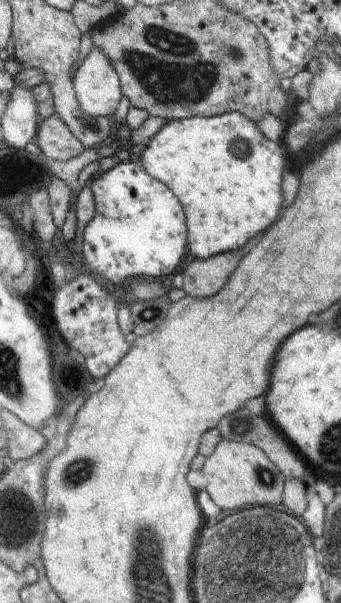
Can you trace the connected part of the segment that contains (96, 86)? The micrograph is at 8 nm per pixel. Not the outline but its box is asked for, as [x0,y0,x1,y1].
[75,48,123,118]

